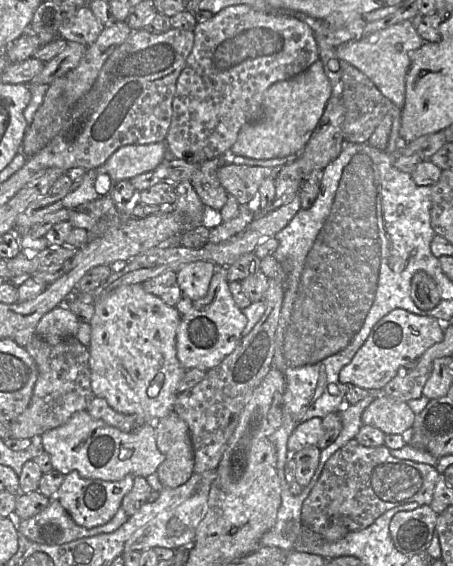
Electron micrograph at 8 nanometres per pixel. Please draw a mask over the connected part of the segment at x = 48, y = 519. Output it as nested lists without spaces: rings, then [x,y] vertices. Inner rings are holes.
[[[50,498],[49,505],[43,511],[21,520],[17,531],[38,544],[61,545],[81,538],[114,532],[128,518],[120,507],[110,521],[87,529],[77,525],[56,498]]]

